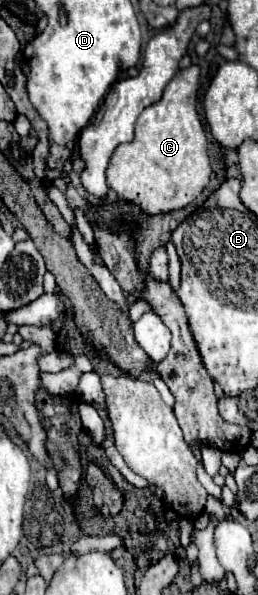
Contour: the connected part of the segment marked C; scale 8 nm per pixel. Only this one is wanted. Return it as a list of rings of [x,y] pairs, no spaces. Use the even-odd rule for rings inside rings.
[[[198,66],[178,70],[168,82],[162,98],[148,106],[136,122],[134,140],[114,150],[106,182],[120,200],[140,206],[148,216],[166,214],[188,206],[208,184],[212,168],[206,152],[206,136],[202,122],[196,114],[198,92]]]

